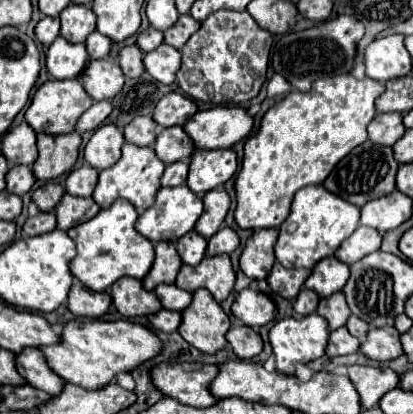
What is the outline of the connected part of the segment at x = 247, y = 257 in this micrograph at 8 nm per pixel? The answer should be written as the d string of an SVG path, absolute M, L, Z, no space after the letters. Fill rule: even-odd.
M275 228L257 230L247 240L247 244L241 252L241 258L239 258L239 266L249 278L253 278L253 280L267 278L269 270L275 264L275 254L273 254L275 242L277 242L277 230Z

